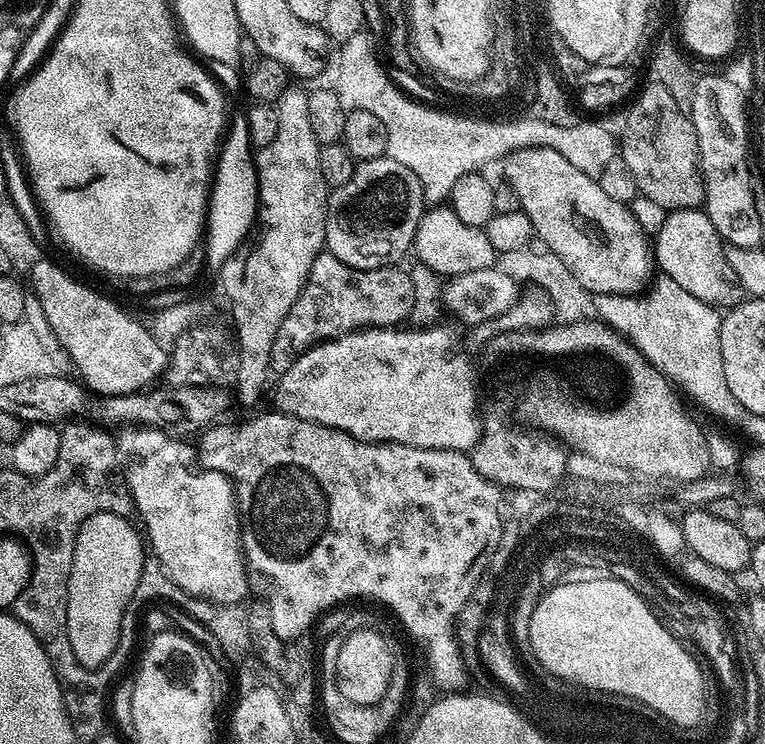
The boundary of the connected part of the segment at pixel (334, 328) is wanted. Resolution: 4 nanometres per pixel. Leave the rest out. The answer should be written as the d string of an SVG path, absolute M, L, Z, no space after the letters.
M330 251L318 253L314 258L314 266L310 266L308 281L302 286L294 306L286 314L280 327L280 334L274 338L272 359L278 362L281 369L289 368L303 352L308 351L314 344L326 340L334 340L337 336L346 336L365 328L388 328L399 325L412 312L414 297L412 295L412 273L400 269L400 266L385 266L383 268L351 268L346 266Z

